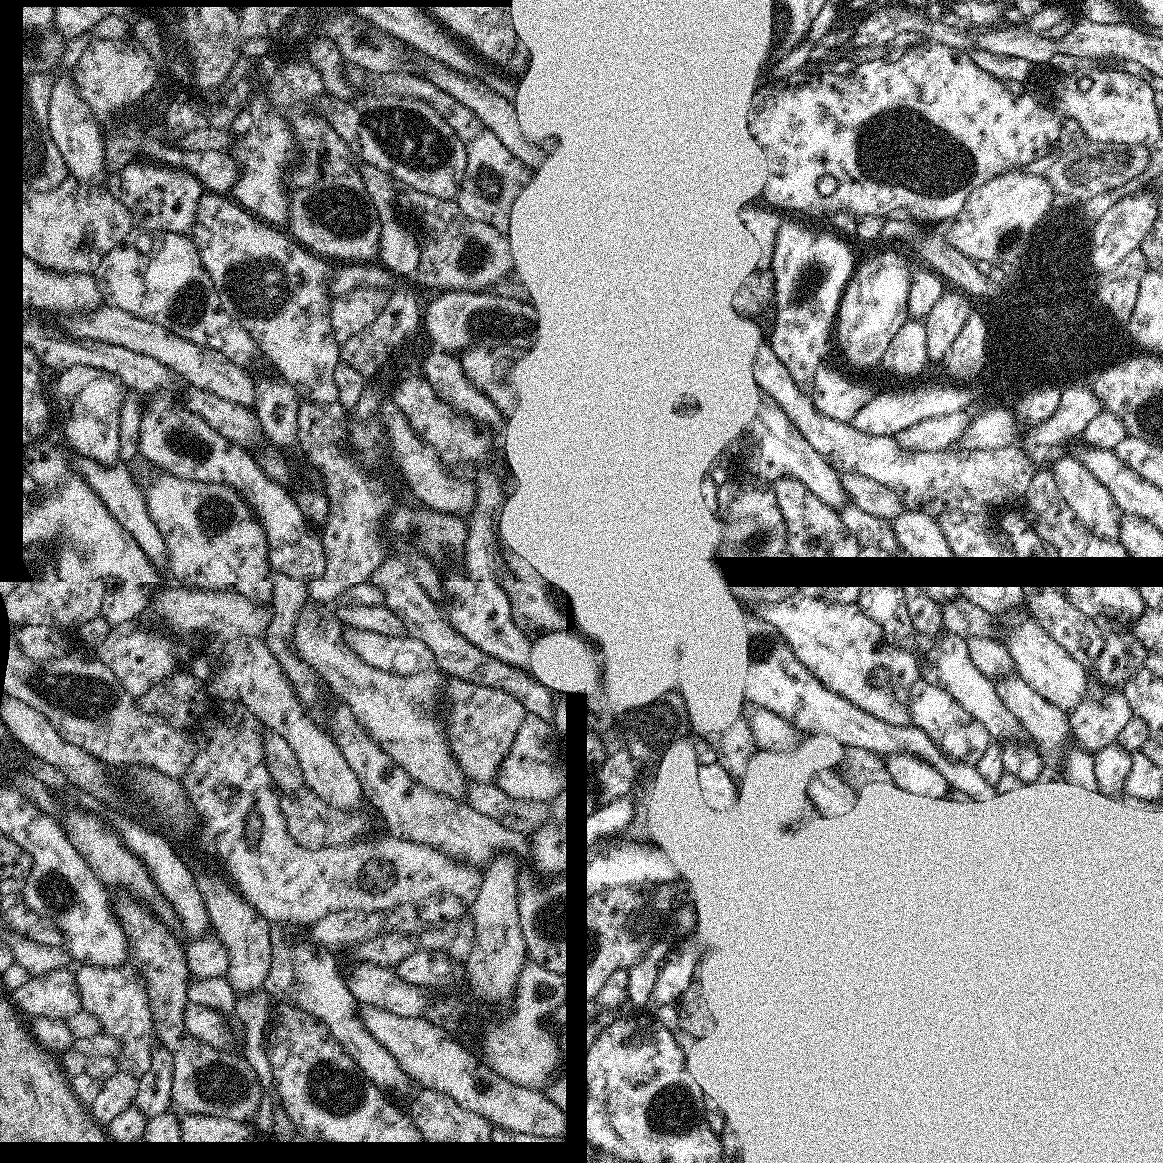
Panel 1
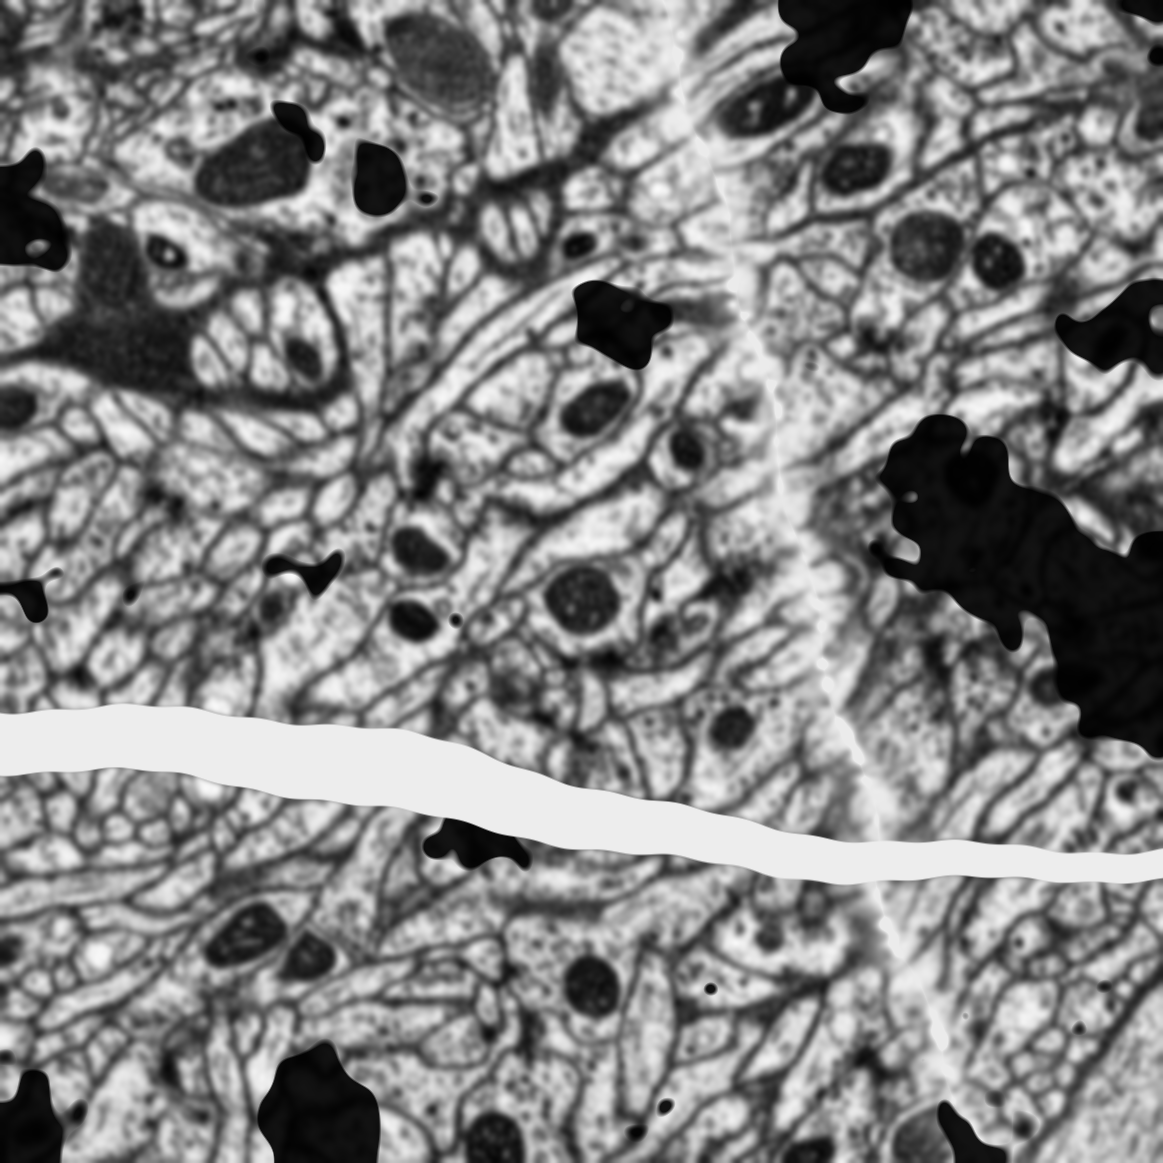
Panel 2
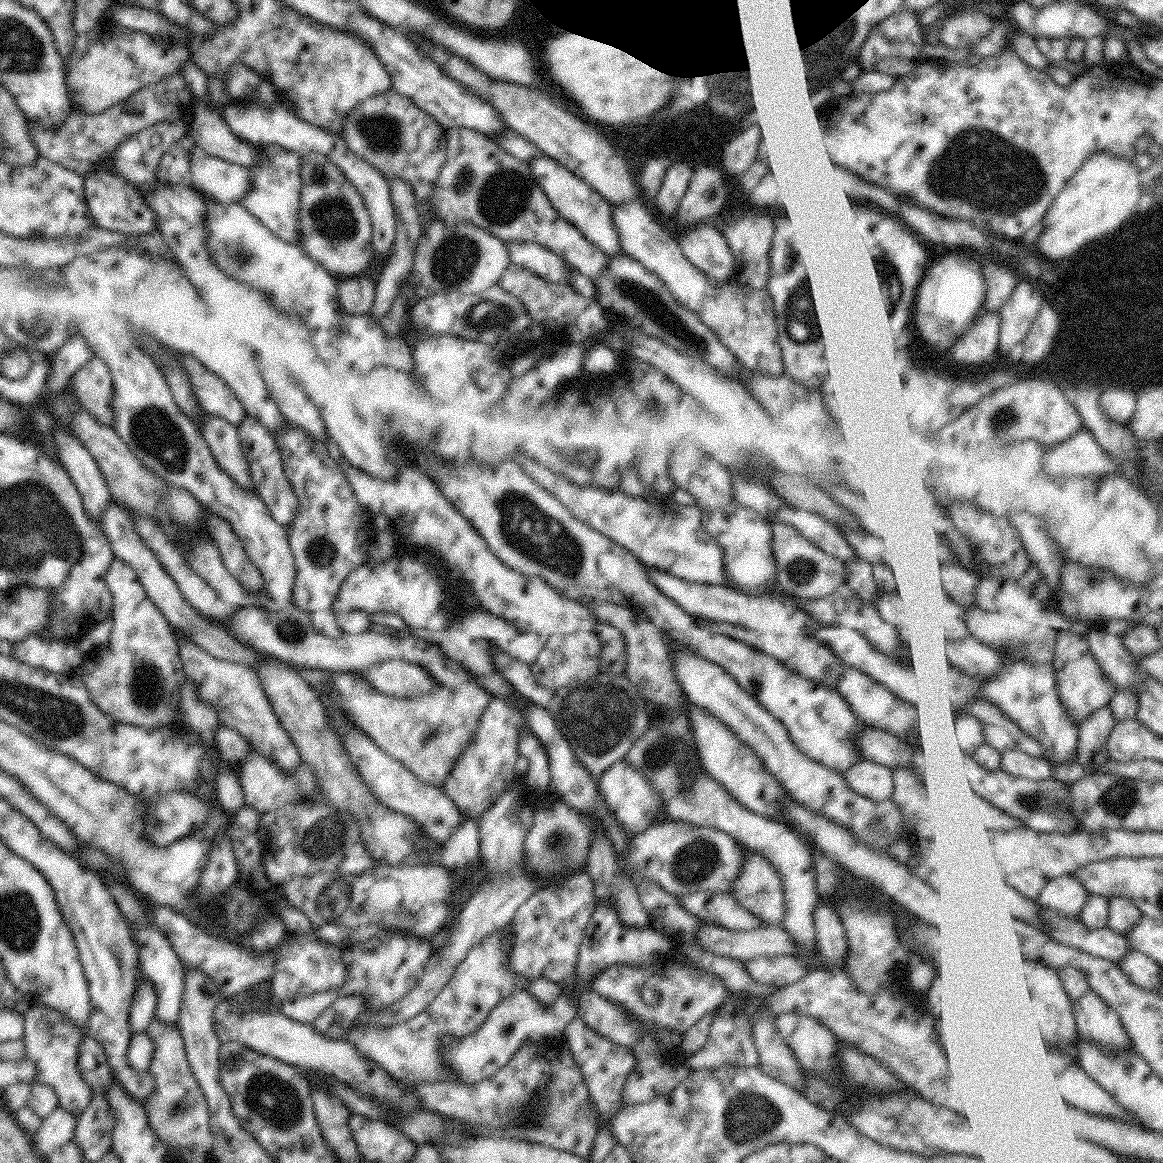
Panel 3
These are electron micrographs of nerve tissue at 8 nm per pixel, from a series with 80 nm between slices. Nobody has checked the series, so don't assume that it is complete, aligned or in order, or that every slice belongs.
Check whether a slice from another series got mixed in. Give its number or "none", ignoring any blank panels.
none

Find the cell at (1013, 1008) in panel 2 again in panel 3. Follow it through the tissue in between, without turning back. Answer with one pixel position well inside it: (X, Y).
(51, 1041)

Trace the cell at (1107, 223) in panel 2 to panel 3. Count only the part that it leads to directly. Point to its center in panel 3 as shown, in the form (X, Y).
(48, 201)

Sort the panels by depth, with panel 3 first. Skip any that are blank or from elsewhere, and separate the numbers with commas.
3, 1, 2

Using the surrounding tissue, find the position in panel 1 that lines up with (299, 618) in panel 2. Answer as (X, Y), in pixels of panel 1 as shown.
(875, 650)

